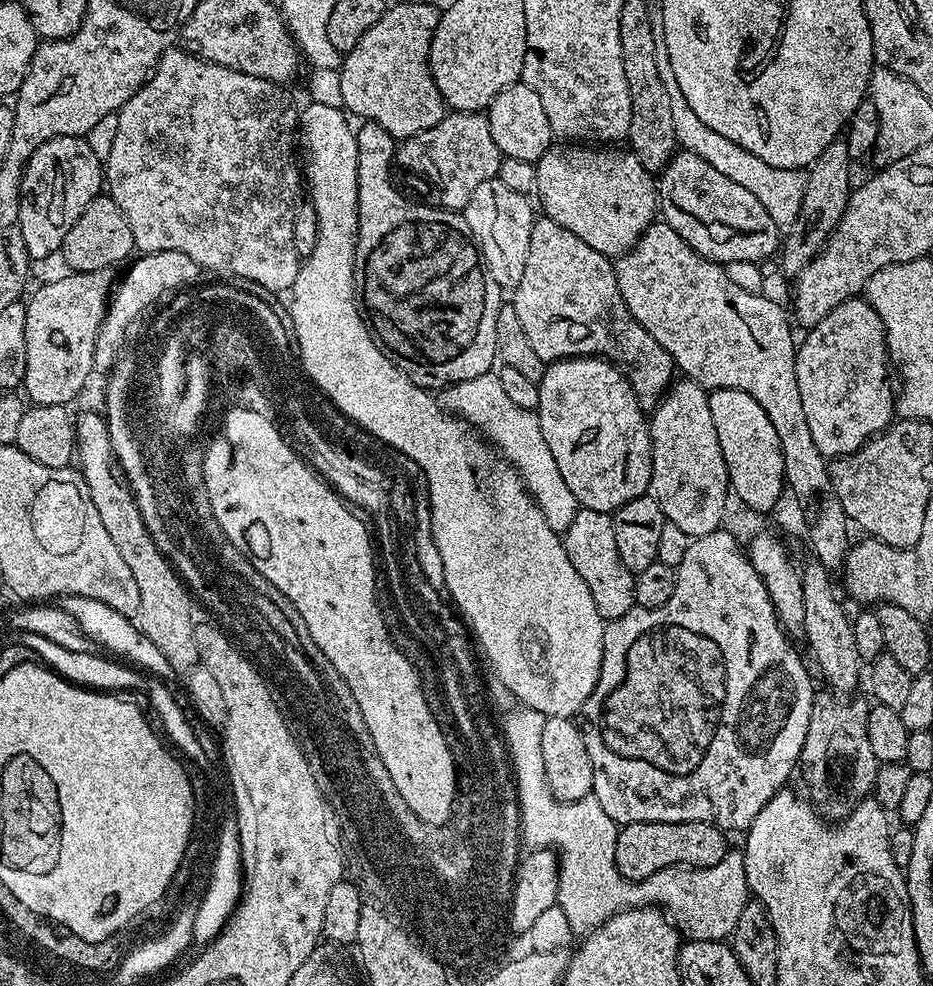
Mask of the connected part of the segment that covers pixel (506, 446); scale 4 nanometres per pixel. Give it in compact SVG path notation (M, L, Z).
M495 371L450 384L439 393L438 399L452 415L459 416L467 424L471 424L481 436L491 441L497 453L522 478L524 489L528 491L538 510L542 510L546 522L550 522L555 532L564 533L570 522L574 522L578 505L574 494L570 494L570 486L566 486L566 481L558 470L558 462L554 462L554 454L550 454L550 446L546 446L546 437L542 435L542 426L535 411L517 406L502 391L502 382Z

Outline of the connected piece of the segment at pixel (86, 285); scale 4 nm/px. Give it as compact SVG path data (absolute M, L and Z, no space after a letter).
M106 268L93 272L69 271L68 276L42 285L32 297L27 297L26 374L22 392L33 405L71 405L71 400L83 390L88 375L93 375L94 346L114 288L112 274Z

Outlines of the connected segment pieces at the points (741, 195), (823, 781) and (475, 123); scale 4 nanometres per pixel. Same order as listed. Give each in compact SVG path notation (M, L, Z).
M677 151L669 162L668 167L658 176L658 212L663 223L669 224L694 251L707 260L716 264L733 266L732 264L753 264L773 259L782 244L782 230L766 214L766 206L746 190L746 186L738 186L726 174L714 170L706 158L698 158L698 154Z
M817 691L812 698L810 726L800 751L806 799L829 822L845 820L865 798L873 795L878 762L866 734L869 701L841 698L831 691Z
M449 111L438 126L430 126L430 130L422 130L399 141L395 163L416 176L425 176L440 191L439 203L443 207L462 210L470 202L470 194L474 194L482 182L496 179L501 159L484 112Z

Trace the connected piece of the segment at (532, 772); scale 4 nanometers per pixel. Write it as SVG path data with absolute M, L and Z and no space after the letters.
M516 706L516 709L510 711L504 718L504 722L500 724L502 731L503 741L509 755L509 763L513 771L513 780L516 785L518 806L520 810L520 828L521 839L529 847L551 847L558 853L558 859L560 861L560 881L558 882L558 894L556 895L556 903L560 905L562 914L566 914L566 922L570 922L570 926L580 934L587 933L589 930L597 928L600 924L604 924L609 917L613 916L615 912L623 912L625 908L638 908L641 906L659 906L670 917L673 925L687 939L690 940L719 940L721 942L727 941L732 935L734 926L738 926L738 917L742 914L742 910L747 906L750 899L750 889L746 882L746 870L744 869L744 857L739 851L729 850L727 854L722 858L722 862L718 862L718 866L710 866L709 868L685 868L683 866L677 866L674 868L663 868L658 870L654 874L650 874L650 878L645 880L637 880L635 882L628 880L626 877L620 875L618 866L614 862L614 846L616 845L616 834L618 831L618 825L612 821L610 814L606 814L606 810L602 809L599 805L596 796L587 795L583 798L575 800L572 803L562 803L560 800L555 799L552 791L548 788L548 784L545 782L545 766L542 759L542 731L545 725L547 717L540 711L534 711L532 708L525 708L523 706Z

